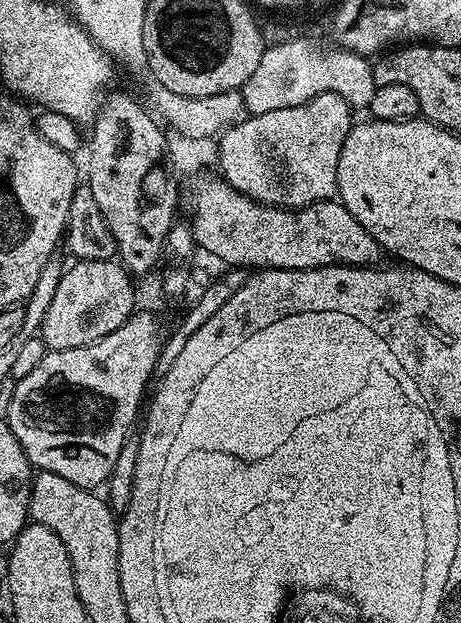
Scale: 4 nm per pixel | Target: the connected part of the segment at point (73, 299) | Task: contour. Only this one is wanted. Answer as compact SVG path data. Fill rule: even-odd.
M115 259L76 260L73 265L73 268L69 267L65 271L64 277L58 282L58 290L54 290L50 310L46 310L46 318L40 327L39 339L44 340L43 347L54 352L81 348L106 338L106 334L114 334L114 330L118 330L118 326L125 324L137 307L136 288L132 285L133 277L120 262Z

